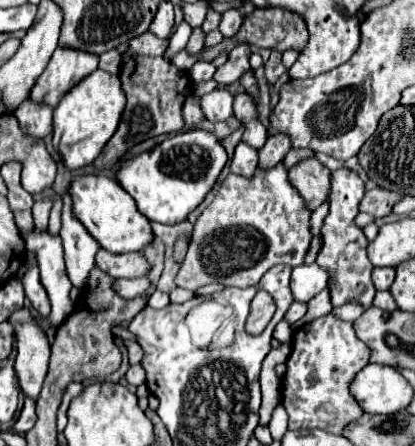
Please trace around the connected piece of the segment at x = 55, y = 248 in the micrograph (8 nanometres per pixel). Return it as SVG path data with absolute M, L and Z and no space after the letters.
M32 228L30 232L22 234L26 250L32 252L38 260L40 268L40 280L42 286L48 292L52 312L48 322L58 326L64 322L66 314L74 310L70 302L70 288L72 282L68 280L66 268L64 268L64 250L62 250L62 240L60 234L50 234L48 230L36 230Z

